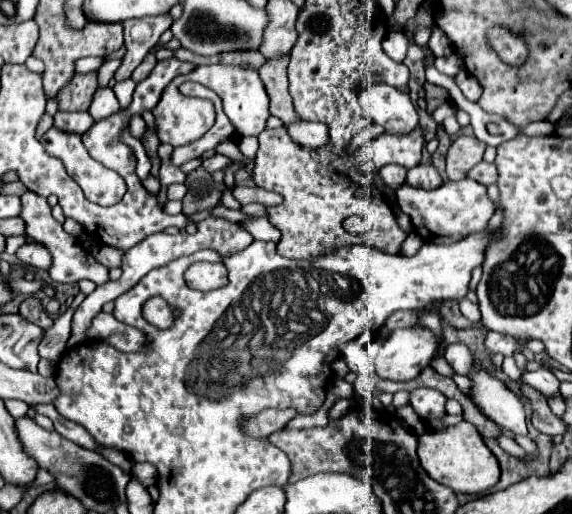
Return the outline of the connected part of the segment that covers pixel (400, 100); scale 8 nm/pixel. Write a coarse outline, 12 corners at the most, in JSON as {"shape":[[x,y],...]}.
{"shape":[[367,90],[369,114],[387,132],[409,134],[419,114],[409,94]]}

